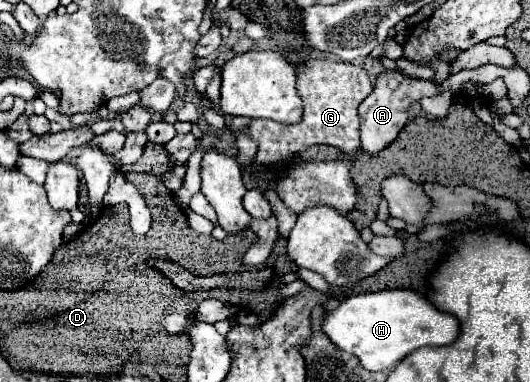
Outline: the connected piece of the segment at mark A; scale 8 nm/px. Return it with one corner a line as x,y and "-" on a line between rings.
386,70
382,74
378,74
378,80
374,84
374,90
370,92
370,96
364,98
364,102
358,108
360,114
360,132
362,132
362,144
360,148
368,154
376,154
382,148
386,148
390,142
396,140
398,132
404,128
404,124
408,122
408,110
414,102
422,100
424,96
436,96
440,92
440,86
432,84
430,80
420,80
420,78
412,78
406,76
398,70

